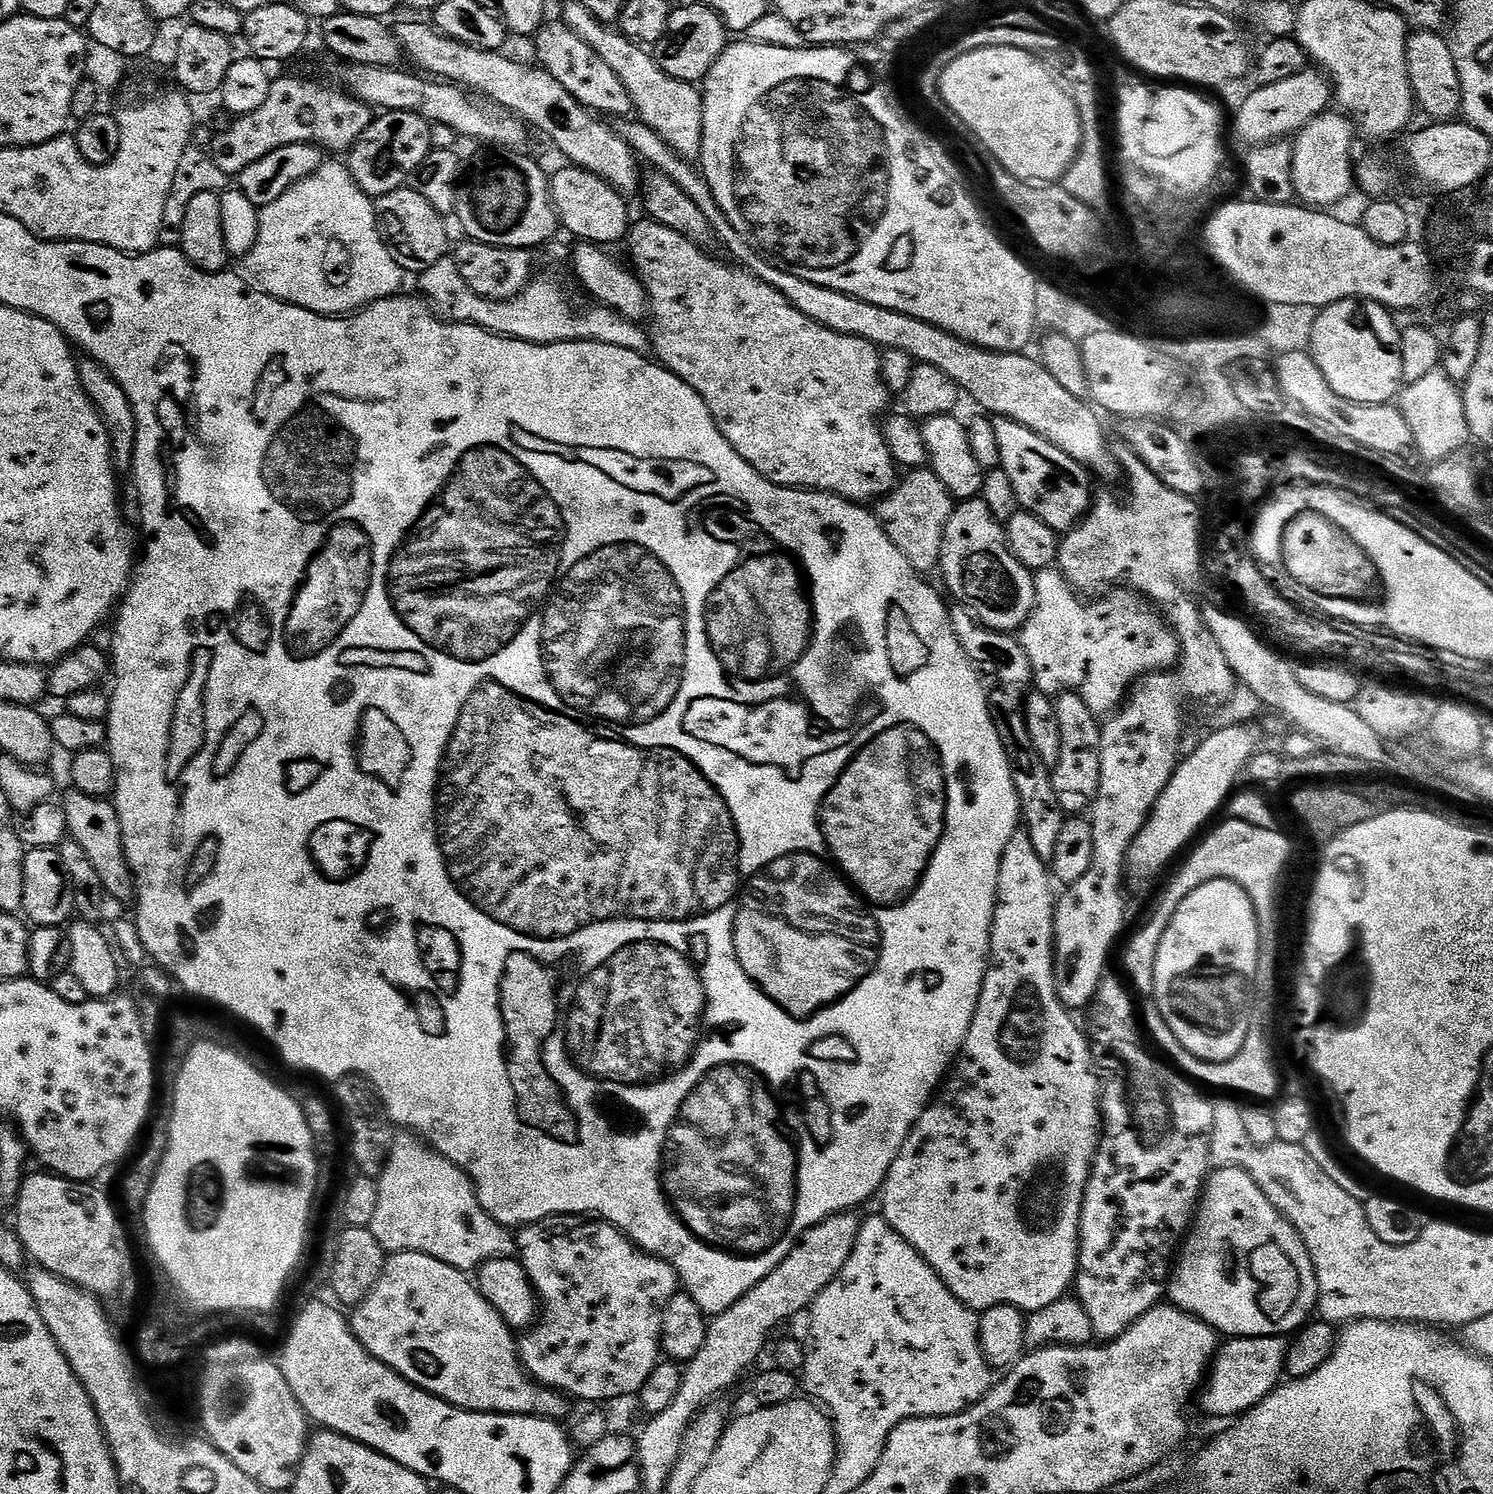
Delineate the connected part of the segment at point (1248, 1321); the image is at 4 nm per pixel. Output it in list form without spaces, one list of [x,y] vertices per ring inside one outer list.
[[[1218,1168],[1209,1175],[1204,1190],[1200,1193],[1200,1203],[1196,1209],[1194,1223],[1183,1237],[1182,1247],[1175,1257],[1174,1267],[1171,1269],[1166,1289],[1166,1296],[1175,1307],[1190,1313],[1191,1316],[1197,1316],[1199,1320],[1216,1329],[1217,1333],[1223,1334],[1228,1338],[1239,1338],[1241,1336],[1287,1337],[1309,1323],[1311,1316],[1308,1315],[1311,1312],[1313,1315],[1318,1308],[1316,1271],[1312,1265],[1310,1254],[1304,1245],[1304,1239],[1297,1234],[1295,1226],[1274,1207],[1270,1202],[1270,1198],[1266,1198],[1266,1194],[1262,1194],[1258,1182],[1254,1182],[1254,1178],[1250,1178],[1250,1174],[1246,1174],[1240,1168]]]

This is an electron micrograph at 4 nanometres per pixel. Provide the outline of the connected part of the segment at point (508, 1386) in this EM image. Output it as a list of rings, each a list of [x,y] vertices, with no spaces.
[[[417,1252],[391,1253],[385,1259],[384,1269],[376,1285],[372,1287],[372,1293],[362,1303],[355,1305],[351,1312],[352,1333],[370,1355],[393,1368],[399,1376],[409,1380],[417,1388],[426,1390],[432,1396],[442,1398],[447,1404],[453,1404],[456,1408],[465,1408],[467,1412],[497,1412],[503,1416],[543,1416],[545,1420],[557,1422],[563,1421],[563,1416],[568,1412],[569,1401],[561,1393],[555,1392],[553,1388],[546,1388],[543,1384],[537,1384],[524,1371],[524,1366],[520,1363],[517,1337],[514,1335],[513,1329],[509,1328],[507,1322],[502,1318],[502,1314],[498,1314],[498,1310],[494,1310],[494,1306],[490,1306],[490,1302],[486,1302],[486,1298],[482,1298],[479,1288],[465,1273],[459,1272],[454,1266],[446,1266],[446,1262],[438,1262],[438,1258],[430,1258],[426,1254],[418,1254]]]

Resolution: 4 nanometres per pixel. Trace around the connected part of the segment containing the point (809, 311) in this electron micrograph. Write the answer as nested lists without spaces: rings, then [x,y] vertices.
[[[617,116],[611,121],[610,127],[630,150],[649,169],[666,174],[702,214],[710,222],[717,241],[733,256],[739,267],[749,271],[762,282],[774,286],[806,318],[818,322],[824,328],[834,330],[838,334],[850,334],[858,338],[866,338],[866,342],[875,344],[877,348],[897,348],[910,354],[916,364],[938,366],[946,378],[950,378],[959,386],[961,393],[968,396],[977,404],[977,409],[991,414],[1002,420],[1013,420],[1046,438],[1062,454],[1070,454],[1085,469],[1097,472],[1104,480],[1112,480],[1121,475],[1122,469],[1116,463],[1115,455],[1108,452],[1108,440],[1104,437],[1104,428],[1100,425],[1101,417],[1097,409],[1088,400],[1074,398],[1061,384],[1046,370],[1046,366],[1039,359],[1028,357],[1028,354],[1019,352],[991,352],[985,348],[974,346],[930,322],[922,322],[910,314],[902,314],[894,310],[886,310],[882,306],[874,306],[870,302],[862,302],[853,296],[842,294],[838,290],[830,290],[826,286],[818,286],[814,282],[806,282],[806,278],[798,278],[794,274],[786,274],[782,270],[772,267],[760,253],[755,252],[744,241],[742,234],[730,226],[730,218],[718,206],[714,198],[714,190],[710,190],[710,182],[704,177],[703,171],[693,161],[682,158],[650,126],[646,126],[639,118]]]

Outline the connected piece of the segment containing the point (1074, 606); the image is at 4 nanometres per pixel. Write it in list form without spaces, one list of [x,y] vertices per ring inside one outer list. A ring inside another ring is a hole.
[[[1055,567],[1043,568],[1035,573],[1034,579],[1036,605],[1027,622],[1018,629],[1018,639],[1022,650],[1026,650],[1026,658],[1030,658],[1035,691],[1049,698],[1055,698],[1062,692],[1076,692],[1097,717],[1104,718],[1119,709],[1132,685],[1141,676],[1175,669],[1180,659],[1180,643],[1176,633],[1168,627],[1163,615],[1139,592],[1120,586],[1104,594],[1109,596],[1096,598],[1101,600],[1093,604],[1083,604],[1075,600],[1080,598],[1074,595],[1072,585]]]

